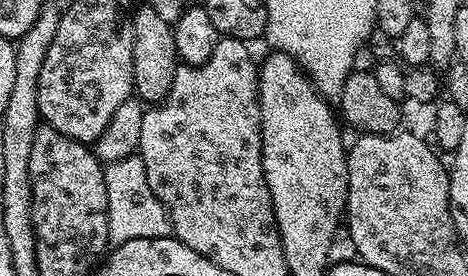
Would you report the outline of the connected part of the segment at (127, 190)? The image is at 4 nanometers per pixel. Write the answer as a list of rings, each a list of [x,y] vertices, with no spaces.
[[[138,152],[119,162],[106,163],[103,179],[107,189],[107,240],[112,247],[125,244],[129,240],[172,237],[171,217],[167,214],[167,207],[161,200],[157,200],[157,196],[153,196],[153,188],[149,188],[149,176],[145,176],[145,160],[141,160]]]

